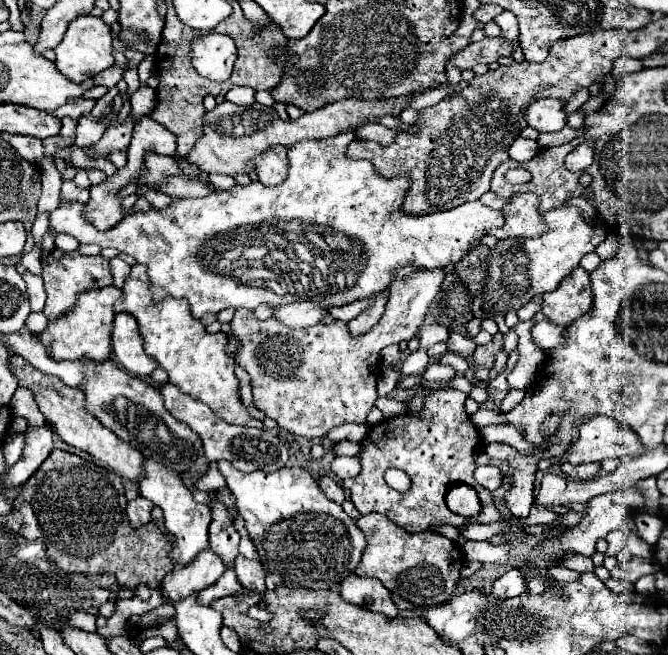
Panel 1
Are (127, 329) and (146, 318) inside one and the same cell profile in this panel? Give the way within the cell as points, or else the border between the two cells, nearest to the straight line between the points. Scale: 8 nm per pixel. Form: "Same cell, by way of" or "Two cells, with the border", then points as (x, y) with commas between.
Two cells, with the border (116, 313), (131, 314), (137, 320), (139, 332), (141, 332), (143, 337), (145, 352), (155, 358), (160, 367)

